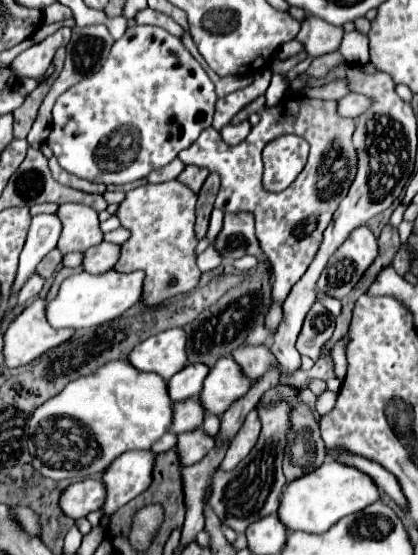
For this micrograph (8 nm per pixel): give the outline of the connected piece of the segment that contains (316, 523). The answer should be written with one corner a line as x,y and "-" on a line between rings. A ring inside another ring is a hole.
328,461
322,467
318,467
316,471
312,471
304,477
292,481
290,485
286,485
284,495
280,499
280,507
278,507
278,517
292,531
324,533
326,529
330,529
330,525
336,525
342,517
352,515
356,511
362,511
376,501
380,501
380,489
374,485
374,479
370,475
362,473
360,469
354,469
352,465
340,465
340,461

